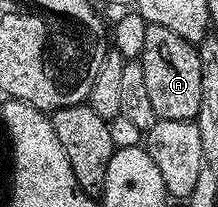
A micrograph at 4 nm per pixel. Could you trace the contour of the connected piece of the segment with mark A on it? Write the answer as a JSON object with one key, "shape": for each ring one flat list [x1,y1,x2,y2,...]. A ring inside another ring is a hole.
{"shape":[[150,23,138,61,142,65,142,73,146,73,146,90,154,104,157,119,195,120,202,101,202,65,200,52,194,44,163,25]]}

